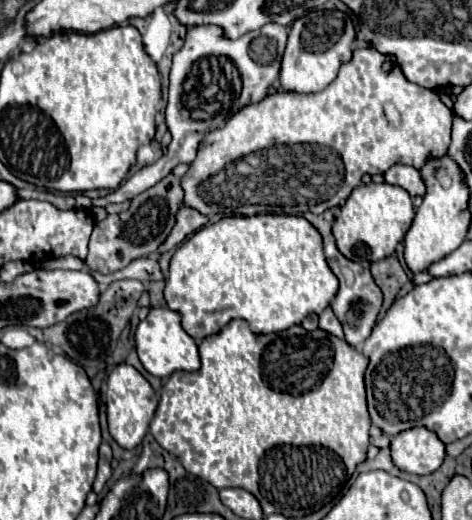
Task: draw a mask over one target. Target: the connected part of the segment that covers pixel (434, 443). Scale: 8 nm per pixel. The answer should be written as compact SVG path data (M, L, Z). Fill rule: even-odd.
M414 427L392 437L392 461L400 471L414 475L434 473L446 455L444 443L426 427Z

